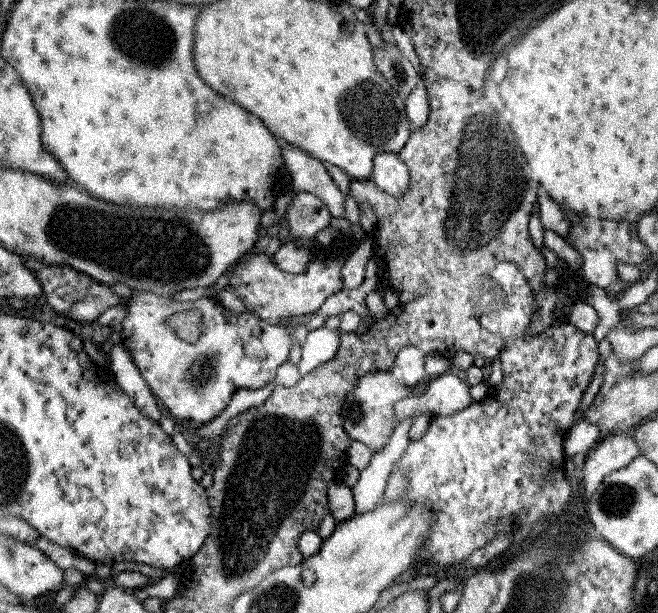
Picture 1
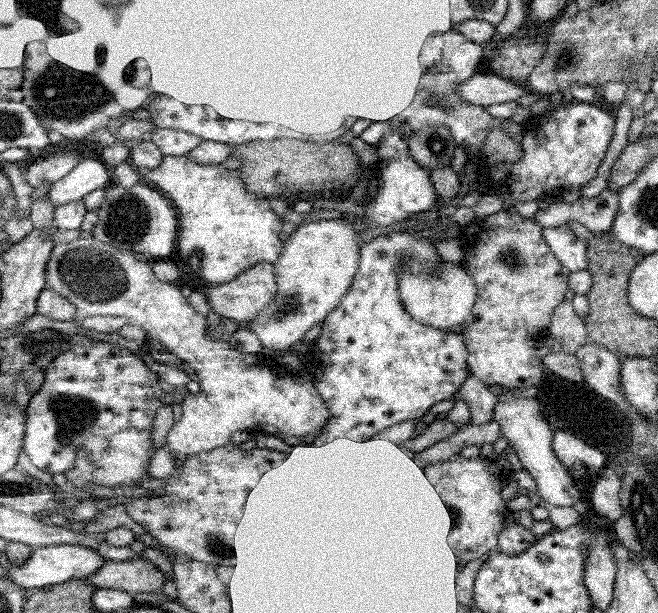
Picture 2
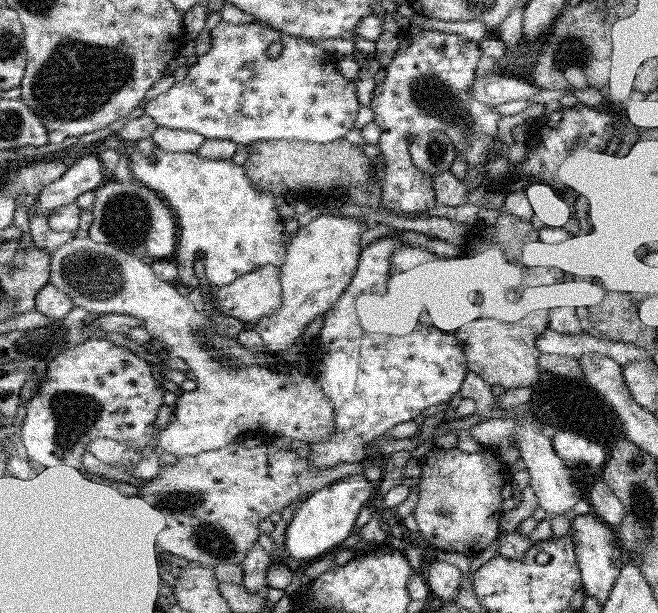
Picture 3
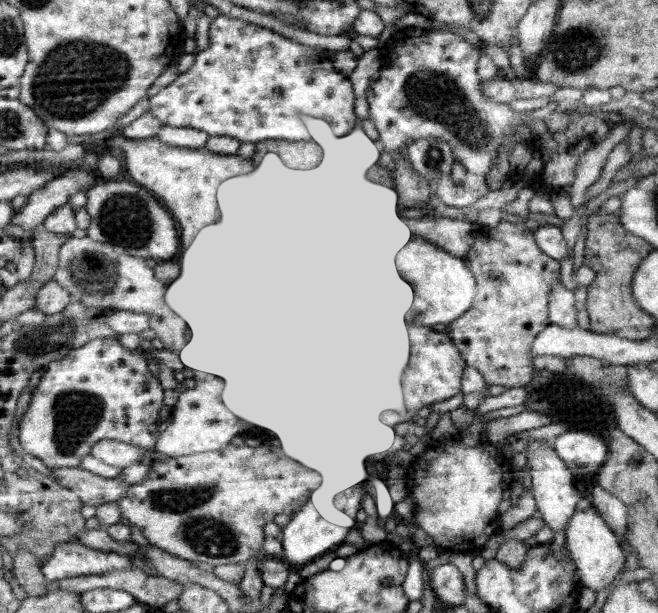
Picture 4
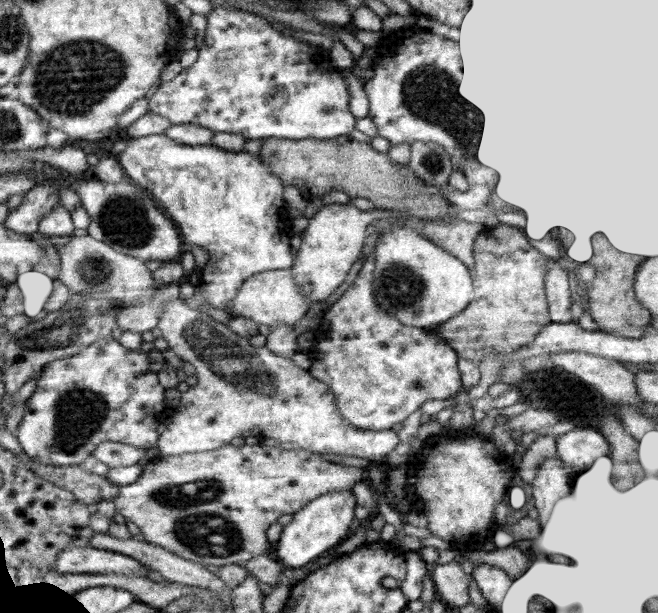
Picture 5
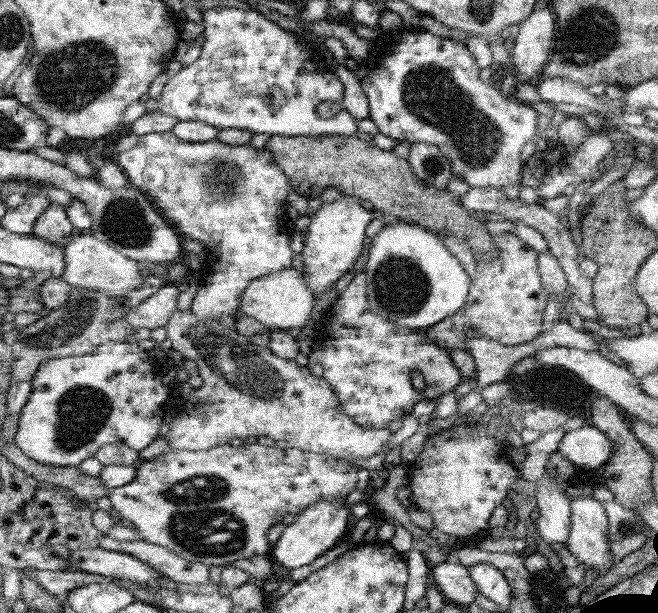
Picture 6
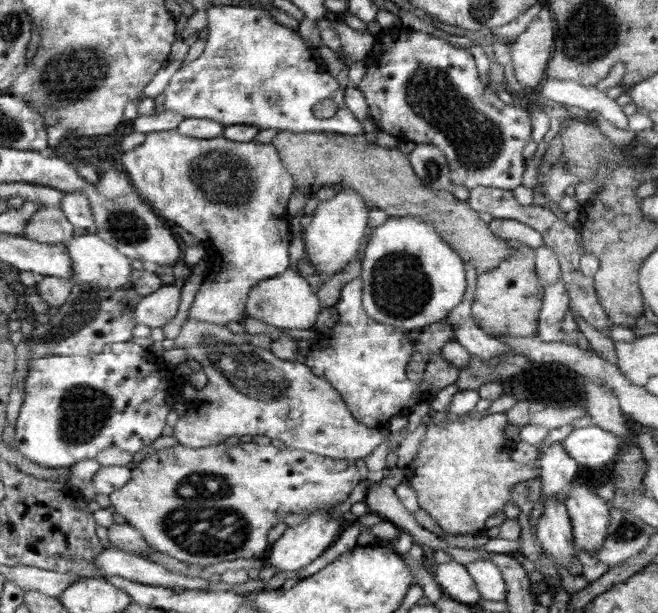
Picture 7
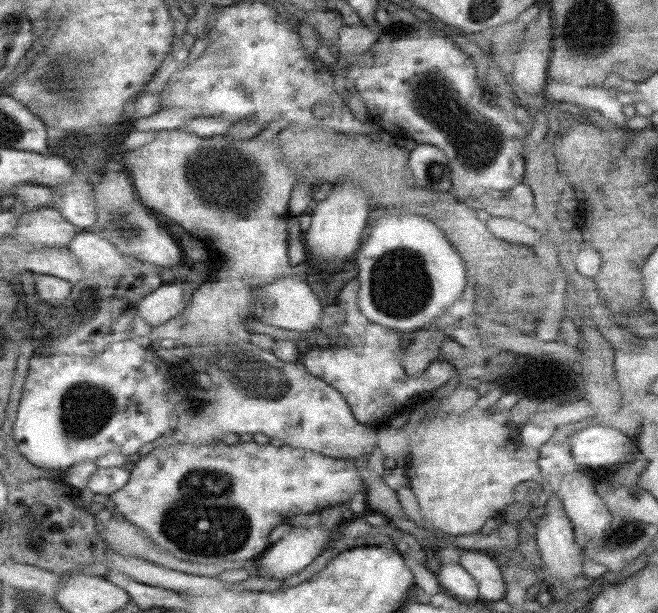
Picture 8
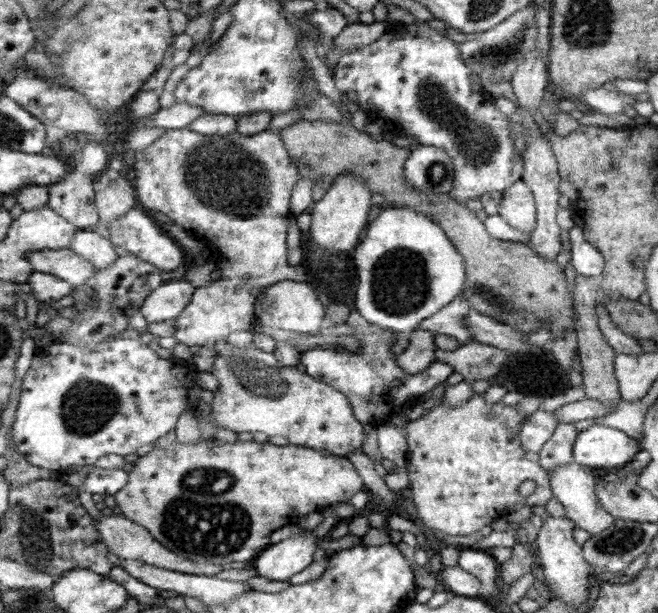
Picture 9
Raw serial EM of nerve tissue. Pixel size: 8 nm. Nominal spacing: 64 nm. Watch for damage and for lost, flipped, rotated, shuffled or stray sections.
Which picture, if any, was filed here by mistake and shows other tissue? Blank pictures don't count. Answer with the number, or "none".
1

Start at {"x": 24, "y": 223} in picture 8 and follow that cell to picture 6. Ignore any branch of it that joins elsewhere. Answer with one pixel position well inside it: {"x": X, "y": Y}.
{"x": 54, "y": 224}

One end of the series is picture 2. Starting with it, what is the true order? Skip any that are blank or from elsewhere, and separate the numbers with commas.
2, 3, 4, 5, 6, 7, 8, 9

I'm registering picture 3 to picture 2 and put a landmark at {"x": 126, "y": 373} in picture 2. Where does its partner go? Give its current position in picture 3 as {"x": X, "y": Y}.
{"x": 126, "y": 373}

